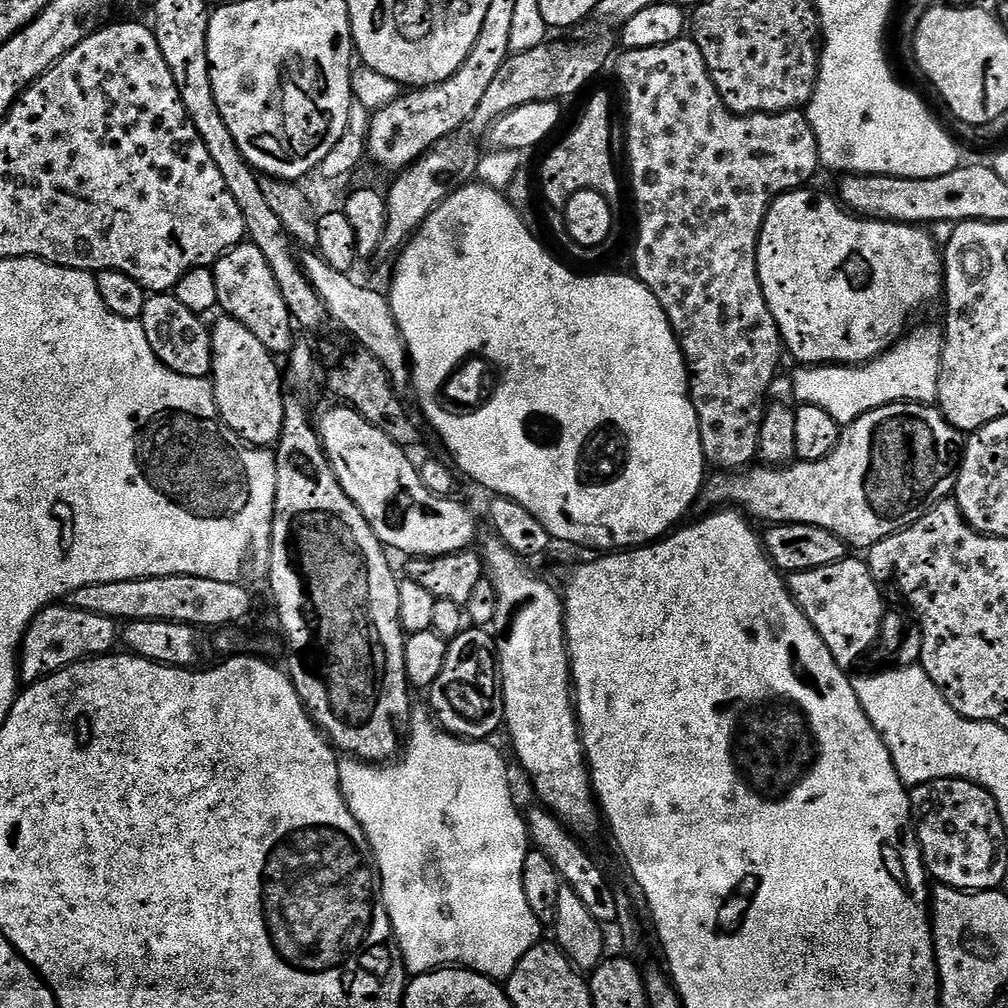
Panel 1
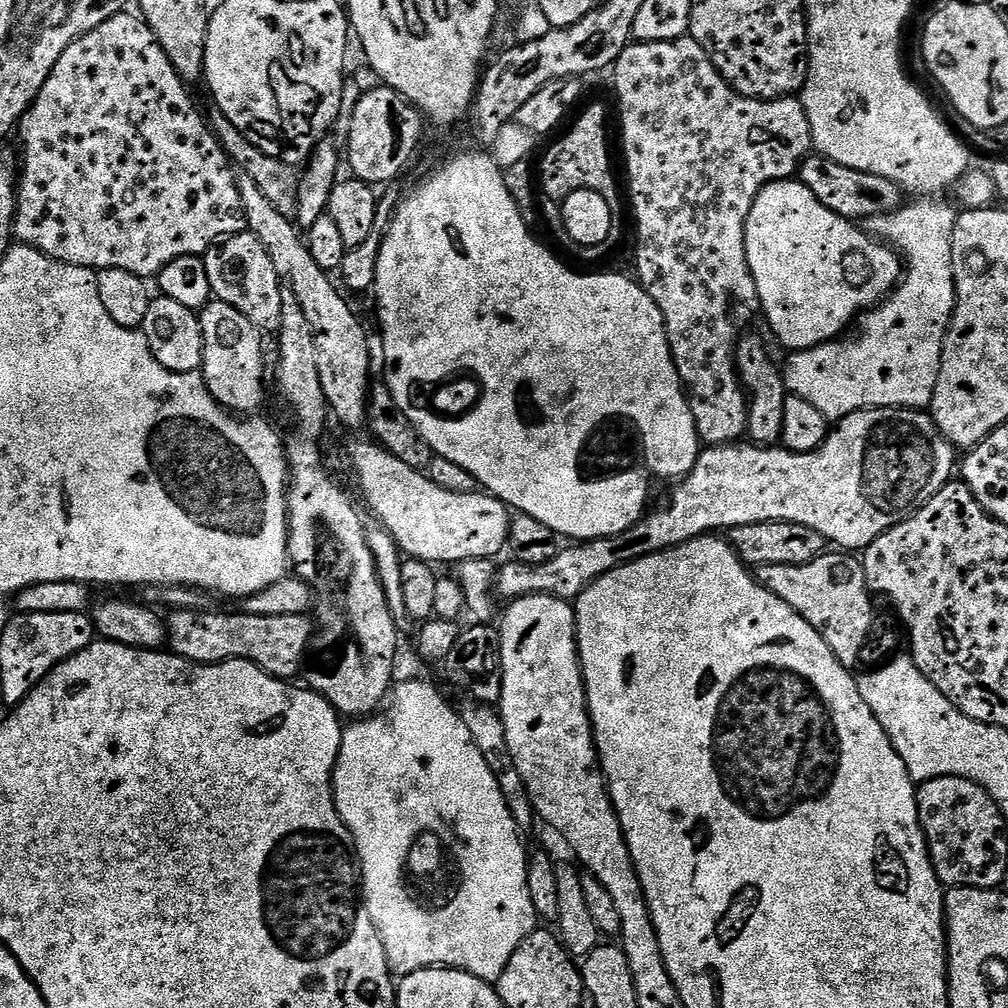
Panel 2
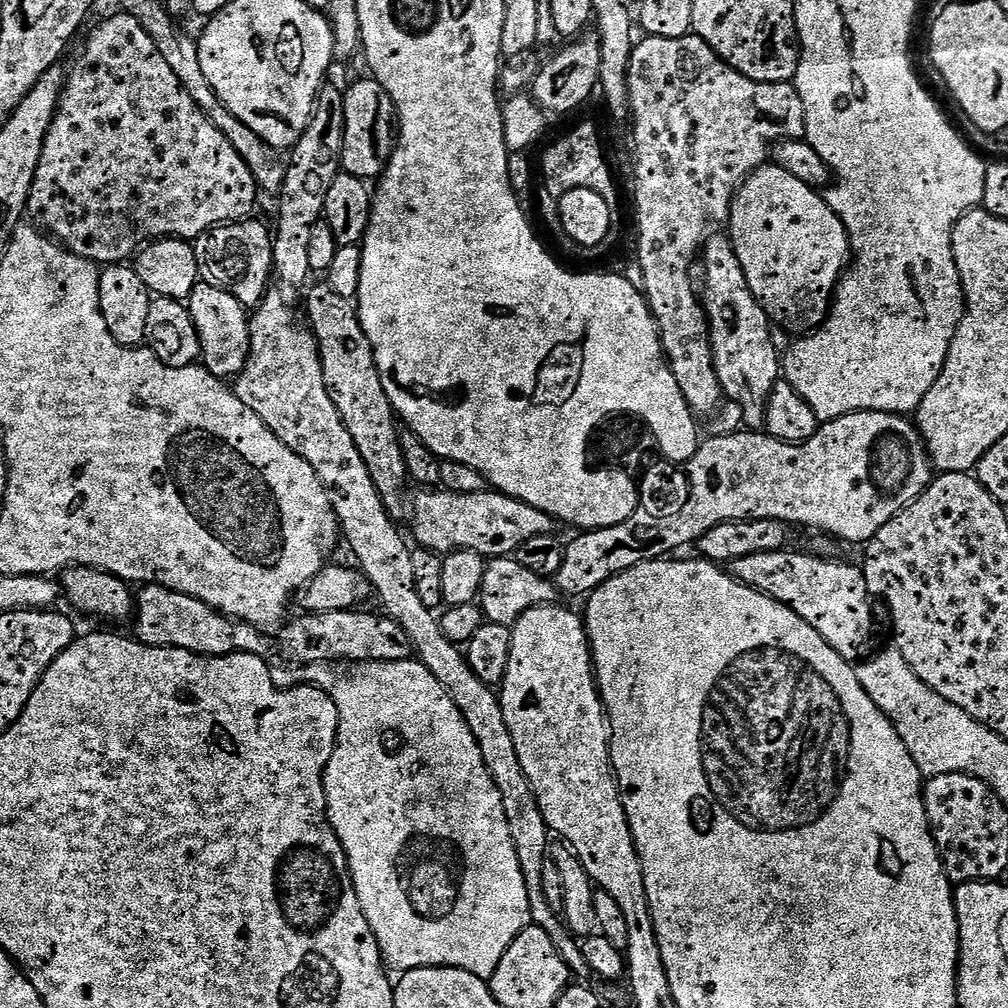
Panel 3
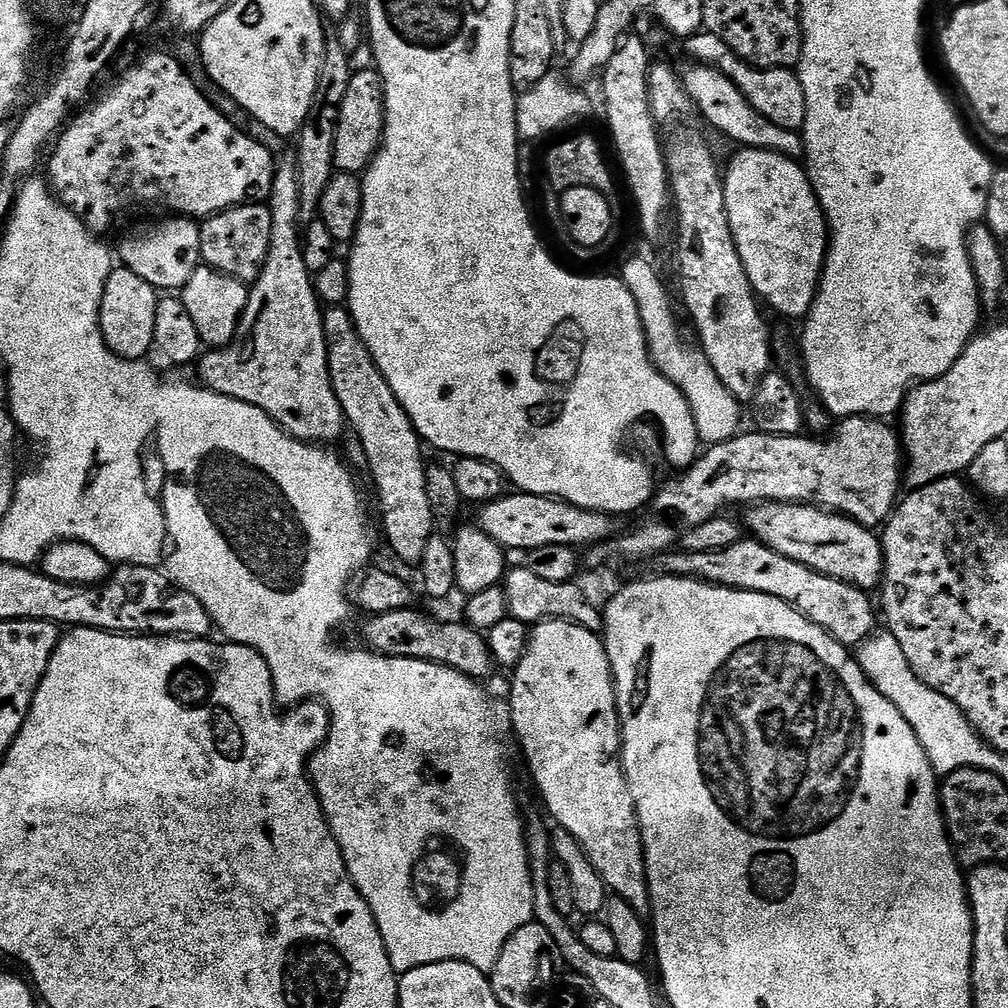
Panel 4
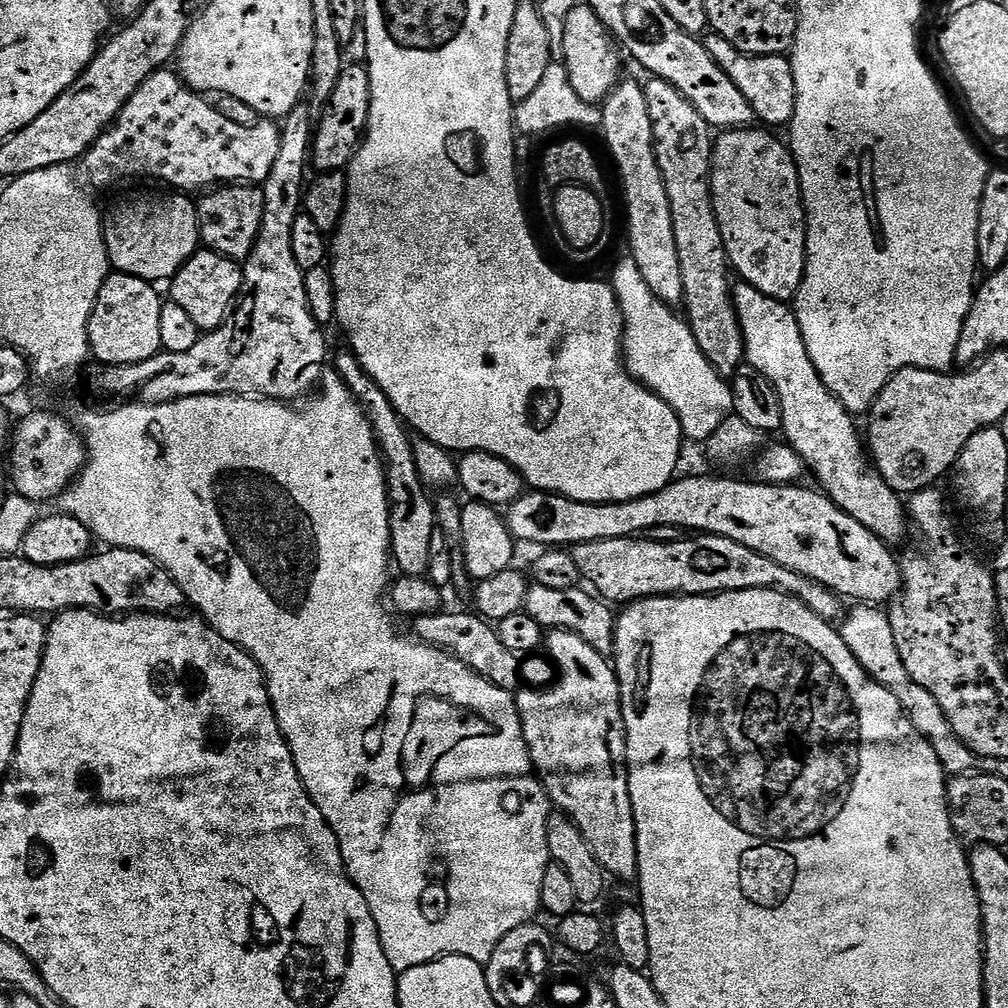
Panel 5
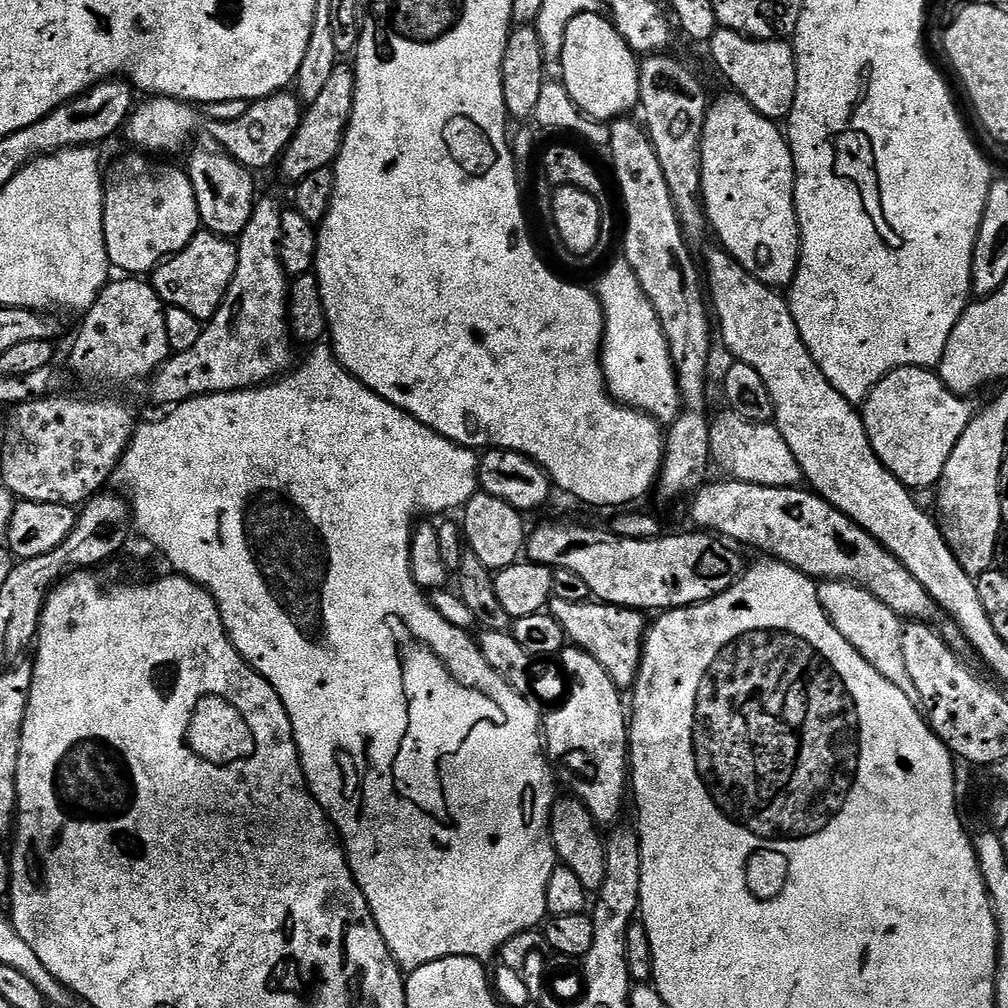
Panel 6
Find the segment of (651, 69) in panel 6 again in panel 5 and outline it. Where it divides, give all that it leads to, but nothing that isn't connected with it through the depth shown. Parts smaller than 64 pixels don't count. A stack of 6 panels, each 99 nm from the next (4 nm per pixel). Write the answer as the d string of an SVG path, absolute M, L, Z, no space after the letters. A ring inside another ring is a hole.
M649 79L644 84L644 93L646 104L650 106L652 141L656 144L658 170L666 186L666 198L670 198L678 262L682 262L682 304L688 310L686 319L708 361L721 376L732 378L741 371L746 355L743 330L732 300L734 280L730 275L726 246L712 201L714 130L670 82Z

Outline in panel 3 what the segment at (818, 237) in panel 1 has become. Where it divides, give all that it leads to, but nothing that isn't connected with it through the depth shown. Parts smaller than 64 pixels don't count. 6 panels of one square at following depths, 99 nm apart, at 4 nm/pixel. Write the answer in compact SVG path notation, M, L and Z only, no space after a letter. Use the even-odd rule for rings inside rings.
M763 164L757 172L750 173L744 185L736 191L732 217L726 228L732 248L738 254L738 262L742 262L746 282L773 325L795 334L815 332L828 316L836 295L836 284L849 267L852 255L846 226L842 226L838 214L830 210L823 195L777 164Z

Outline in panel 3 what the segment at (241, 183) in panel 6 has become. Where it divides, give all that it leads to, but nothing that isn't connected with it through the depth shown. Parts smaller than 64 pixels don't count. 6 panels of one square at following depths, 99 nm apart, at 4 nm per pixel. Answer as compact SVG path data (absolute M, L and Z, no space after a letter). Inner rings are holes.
M245 218L237 220L230 224L220 224L213 228L211 232L200 236L194 241L196 257L198 258L198 270L200 271L200 280L210 286L224 288L238 302L242 302L245 308L255 310L260 307L264 301L264 296L268 292L270 285L274 280L274 269L272 266L272 245L274 243L273 233L257 218Z

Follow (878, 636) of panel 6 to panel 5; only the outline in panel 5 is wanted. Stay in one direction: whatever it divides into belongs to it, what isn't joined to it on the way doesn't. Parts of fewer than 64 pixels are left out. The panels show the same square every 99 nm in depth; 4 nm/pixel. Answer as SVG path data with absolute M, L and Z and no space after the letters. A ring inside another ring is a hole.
M856 606L847 613L843 621L844 628L839 629L841 638L846 642L850 654L867 670L873 680L886 686L894 698L903 706L905 714L917 730L927 738L930 746L934 746L934 754L938 754L938 762L943 766L949 777L965 774L988 774L993 771L993 761L976 756L959 740L942 712L942 706L934 702L934 694L922 690L910 674L906 674L906 666L902 666L902 654L898 654L898 642L894 642L894 630L888 621L888 612L876 606Z

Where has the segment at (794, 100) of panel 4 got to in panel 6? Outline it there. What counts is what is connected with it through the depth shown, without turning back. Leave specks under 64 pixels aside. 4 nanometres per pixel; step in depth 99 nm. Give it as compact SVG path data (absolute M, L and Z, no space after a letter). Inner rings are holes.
M717 27L710 41L712 56L716 64L724 68L724 76L733 84L735 91L744 100L751 100L754 110L766 118L777 122L783 121L794 106L794 94L798 94L798 66L796 65L795 47L787 39L783 40L756 40L753 36L743 36L729 28Z

